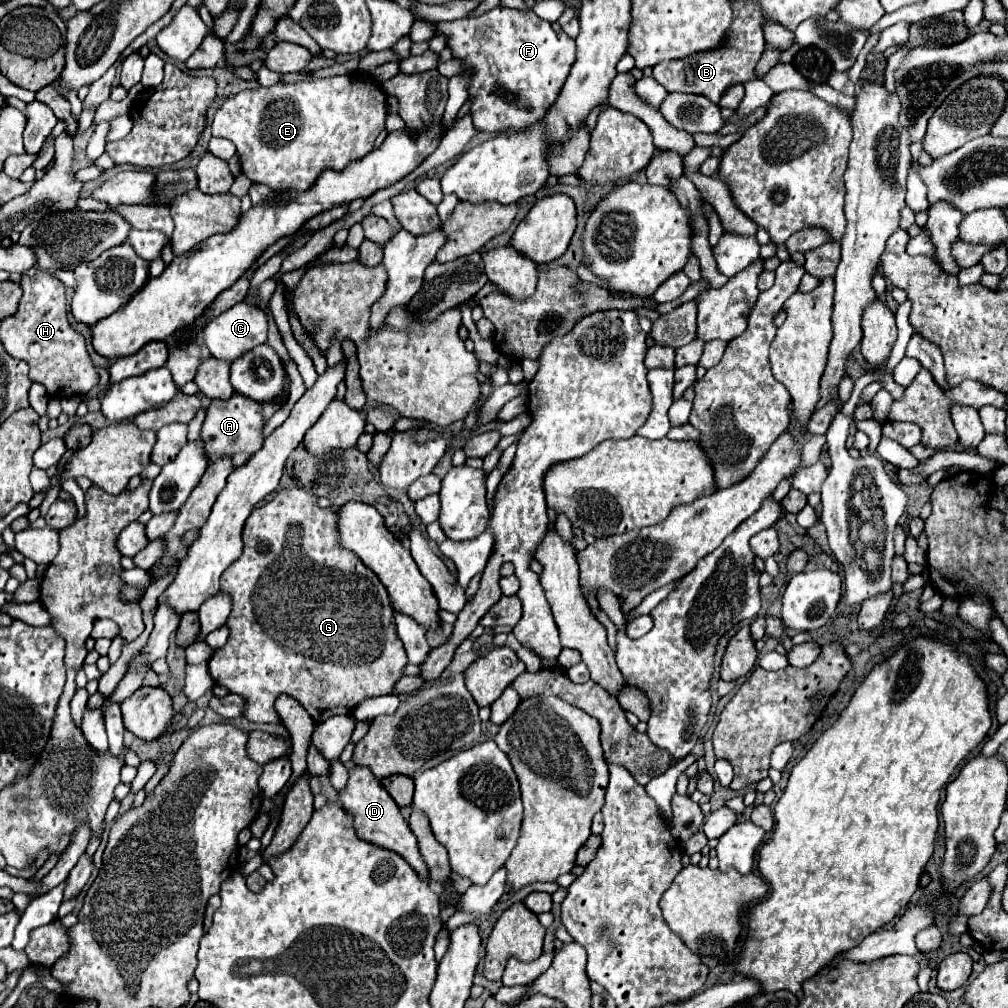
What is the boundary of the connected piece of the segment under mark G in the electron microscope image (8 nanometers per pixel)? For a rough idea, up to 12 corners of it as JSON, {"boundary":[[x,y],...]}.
{"boundary":[[277,490],[221,576],[209,674],[279,724],[391,694],[385,586],[335,514]]}

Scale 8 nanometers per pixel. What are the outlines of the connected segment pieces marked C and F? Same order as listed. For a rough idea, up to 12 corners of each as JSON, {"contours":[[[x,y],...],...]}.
{"contours":[[[239,302],[203,328],[211,356],[233,362],[267,342],[267,316]],[[533,10],[437,24],[473,70],[477,130],[551,106],[575,40]]]}

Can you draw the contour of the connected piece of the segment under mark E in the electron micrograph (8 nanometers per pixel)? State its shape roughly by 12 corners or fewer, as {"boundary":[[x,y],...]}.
{"boundary":[[361,72],[225,100],[213,136],[251,182],[307,190],[373,150],[387,94]]}

